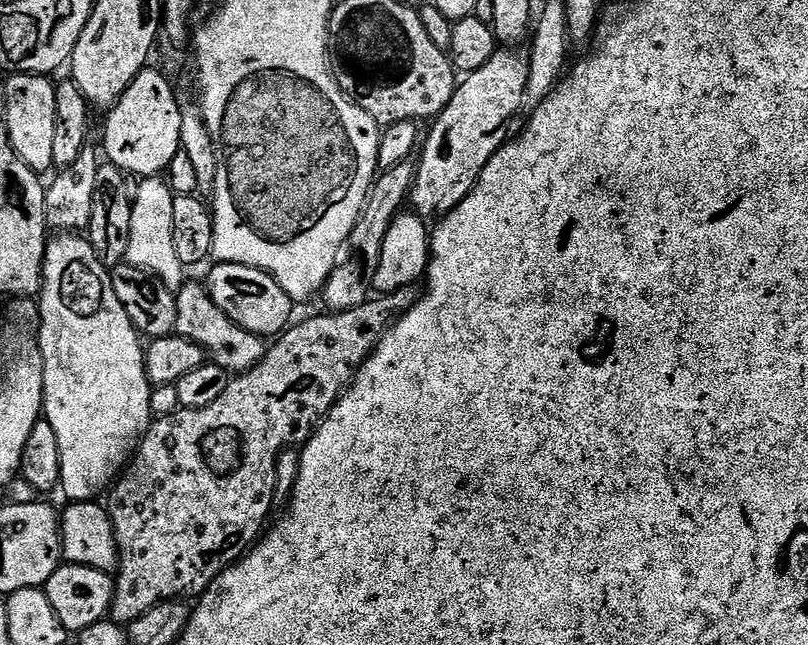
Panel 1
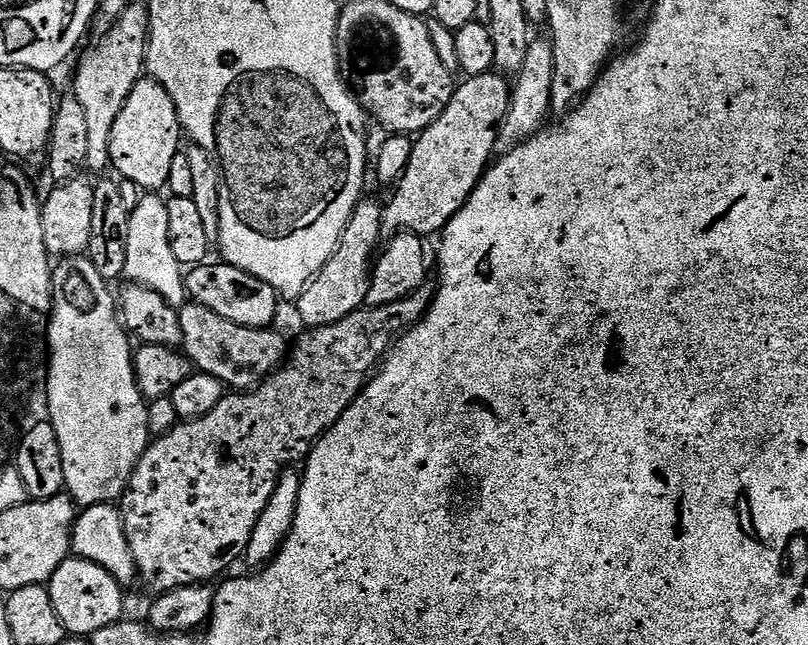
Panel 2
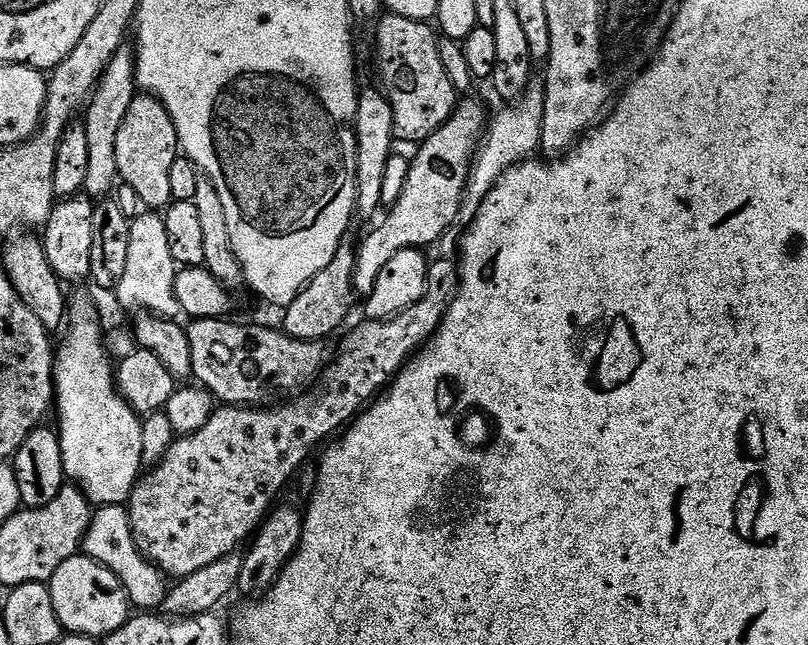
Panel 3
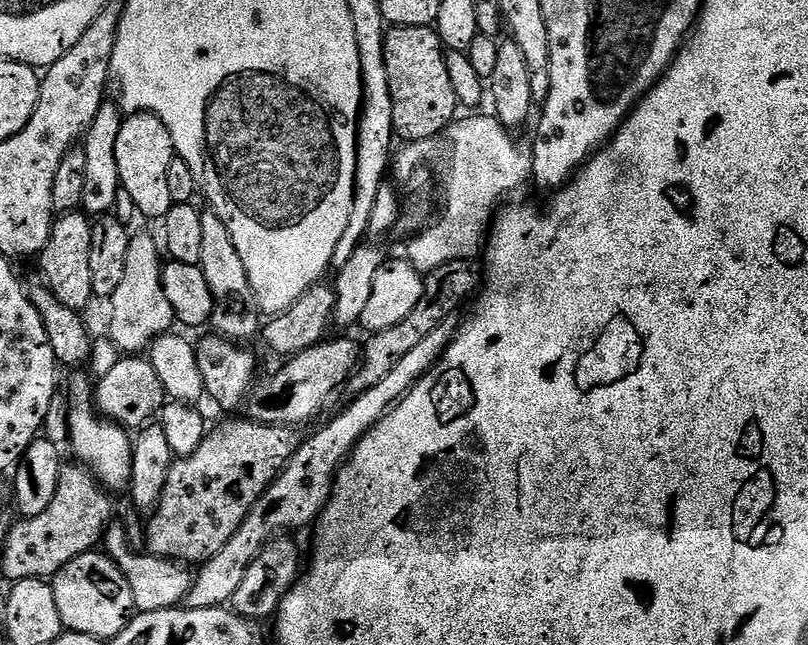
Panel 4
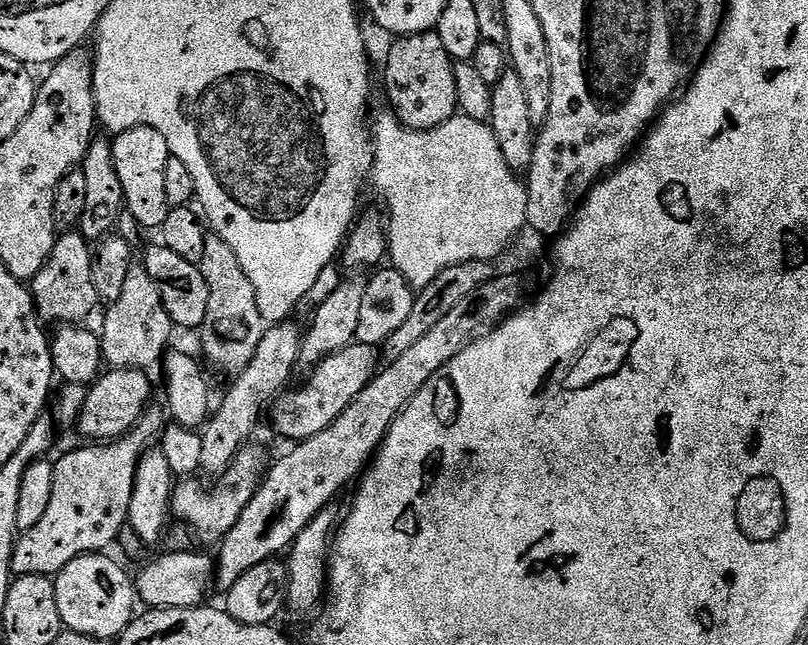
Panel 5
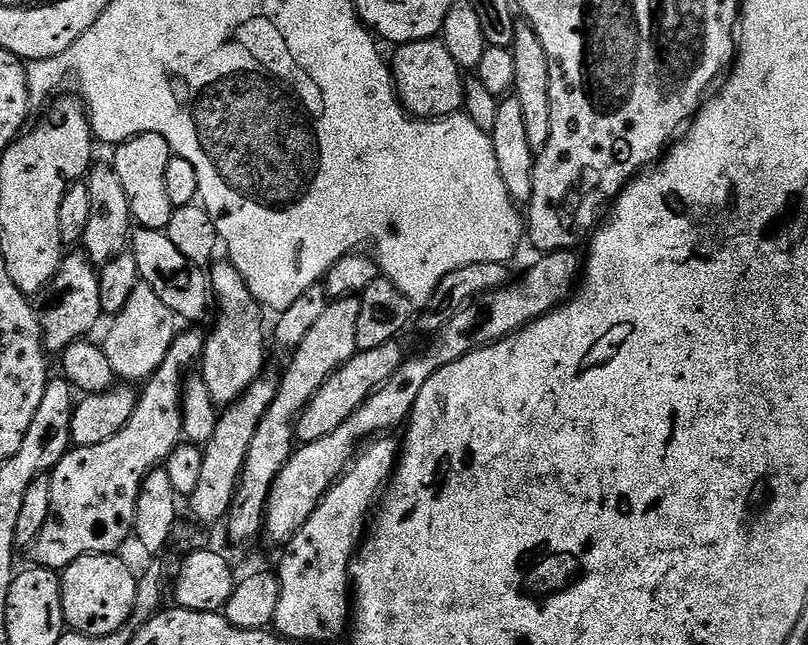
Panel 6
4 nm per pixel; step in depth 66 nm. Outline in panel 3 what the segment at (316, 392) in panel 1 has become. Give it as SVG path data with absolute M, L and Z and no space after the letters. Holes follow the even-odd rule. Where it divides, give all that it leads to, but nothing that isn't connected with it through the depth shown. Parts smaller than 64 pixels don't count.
M433 259L428 266L428 289L422 298L418 298L418 302L414 302L414 306L391 316L389 320L361 319L361 324L353 332L345 331L340 349L337 352L335 349L334 362L329 363L322 376L324 388L328 391L328 408L323 408L316 400L296 400L285 408L220 406L213 412L210 422L202 426L202 430L173 440L170 450L166 450L159 464L145 471L136 481L136 488L126 505L132 523L132 540L140 553L168 578L189 576L194 574L194 570L202 570L202 566L218 562L218 558L233 555L237 551L236 547L240 543L243 545L257 531L258 525L273 507L272 499L303 466L312 448L319 449L330 437L351 424L396 379L397 373L408 360L431 339L440 328L459 286L460 269L457 261Z

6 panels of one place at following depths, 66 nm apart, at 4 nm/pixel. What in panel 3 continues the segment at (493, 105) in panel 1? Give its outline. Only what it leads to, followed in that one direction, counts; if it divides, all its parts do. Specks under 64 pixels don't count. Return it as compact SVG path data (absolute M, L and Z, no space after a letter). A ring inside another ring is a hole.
M472 98L461 99L452 117L415 149L416 156L411 157L410 174L406 174L406 186L402 186L398 202L394 202L387 213L388 217L358 244L352 275L352 286L357 297L367 298L372 293L378 274L382 274L382 266L386 266L386 262L390 262L398 250L428 250L431 244L451 230L452 223L462 213L468 174L490 120L489 114L484 113L478 101L468 99Z

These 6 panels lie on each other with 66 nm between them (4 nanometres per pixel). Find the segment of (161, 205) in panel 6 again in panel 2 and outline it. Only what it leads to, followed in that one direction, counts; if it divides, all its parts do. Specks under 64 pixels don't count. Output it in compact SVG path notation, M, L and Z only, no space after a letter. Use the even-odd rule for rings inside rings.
M141 78L130 90L130 98L126 98L114 130L110 130L111 167L117 168L130 183L144 188L140 190L163 189L170 178L170 162L182 150L180 136L182 140L178 110L166 86L151 78Z

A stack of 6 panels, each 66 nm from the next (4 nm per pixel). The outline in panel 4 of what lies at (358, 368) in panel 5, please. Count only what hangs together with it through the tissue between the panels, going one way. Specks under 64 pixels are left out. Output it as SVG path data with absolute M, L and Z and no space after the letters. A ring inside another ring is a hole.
M325 338L312 348L302 350L297 356L289 356L280 368L280 389L272 396L272 404L252 404L247 415L261 424L297 426L308 424L328 404L328 399L339 388L347 385L361 359L362 348L352 340Z

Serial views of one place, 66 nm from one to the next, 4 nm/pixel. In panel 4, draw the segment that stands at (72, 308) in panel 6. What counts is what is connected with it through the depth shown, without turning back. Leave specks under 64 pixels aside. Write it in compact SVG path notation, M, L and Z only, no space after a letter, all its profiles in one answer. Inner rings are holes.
M83 211L65 212L55 217L48 244L38 257L44 271L43 283L60 302L77 310L84 310L93 299L90 274L90 242L93 221Z

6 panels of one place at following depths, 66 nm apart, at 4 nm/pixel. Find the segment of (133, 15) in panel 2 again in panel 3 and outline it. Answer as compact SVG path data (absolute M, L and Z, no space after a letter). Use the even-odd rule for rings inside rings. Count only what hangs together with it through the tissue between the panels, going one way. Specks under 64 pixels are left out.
M120 47L110 58L102 78L96 83L92 98L86 105L82 123L90 146L90 174L86 178L84 192L92 198L104 198L115 184L118 184L118 130L130 110L130 102L138 95L136 83L136 54L131 47Z

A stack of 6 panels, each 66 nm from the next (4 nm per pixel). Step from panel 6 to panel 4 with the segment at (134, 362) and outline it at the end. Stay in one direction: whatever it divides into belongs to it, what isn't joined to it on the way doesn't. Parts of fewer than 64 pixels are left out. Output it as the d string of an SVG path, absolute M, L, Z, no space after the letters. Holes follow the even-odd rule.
M132 236L130 250L126 250L126 271L118 290L110 298L112 304L112 321L108 332L112 340L124 354L140 354L152 347L157 336L173 331L177 323L170 302L166 302L166 290L162 286L162 248L152 236ZM157 244L157 245L156 245Z

